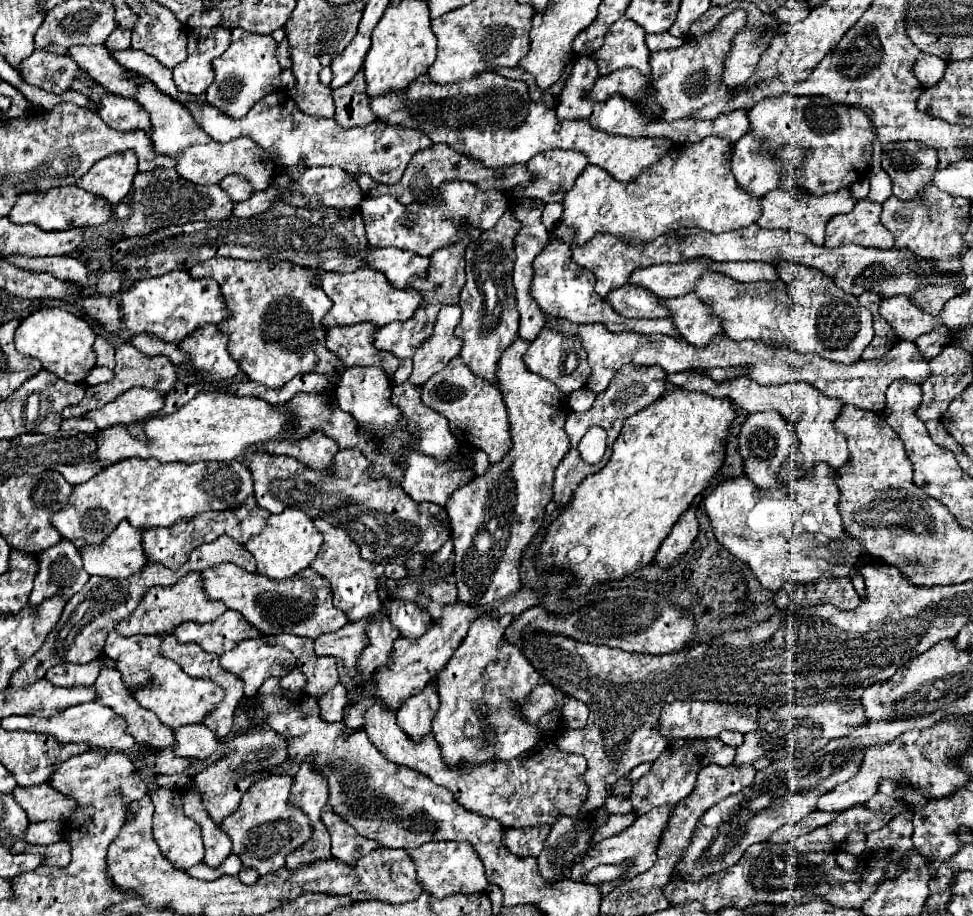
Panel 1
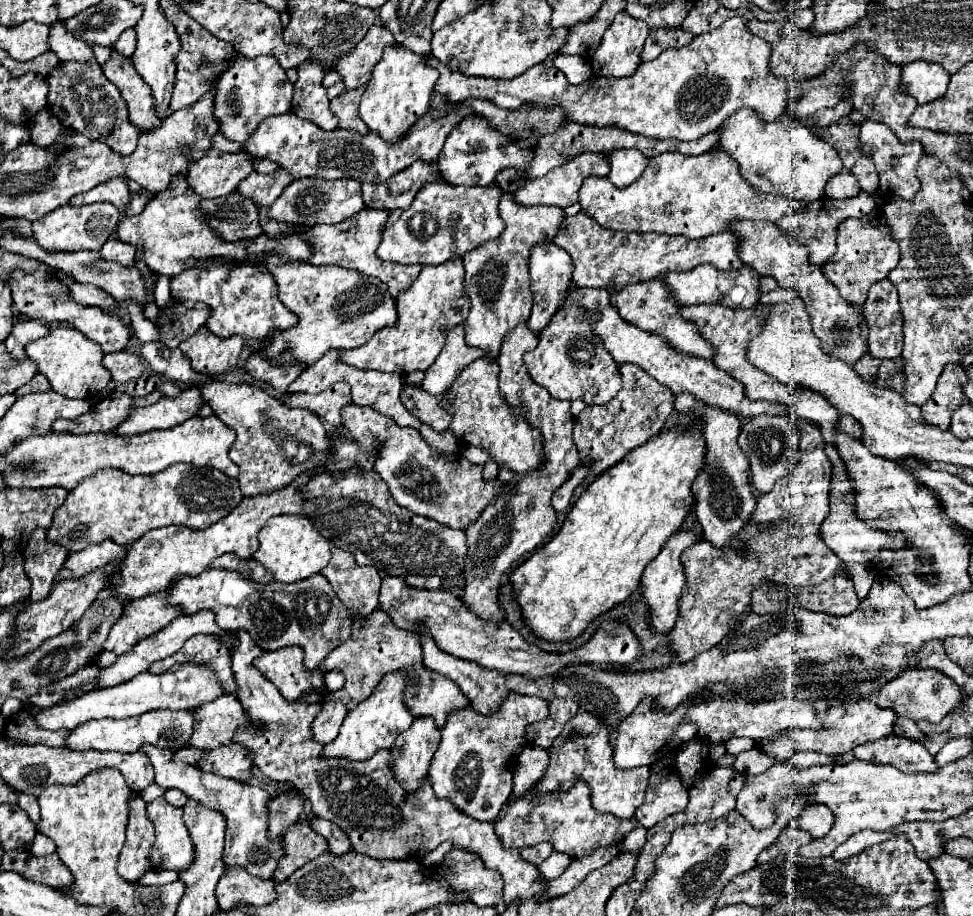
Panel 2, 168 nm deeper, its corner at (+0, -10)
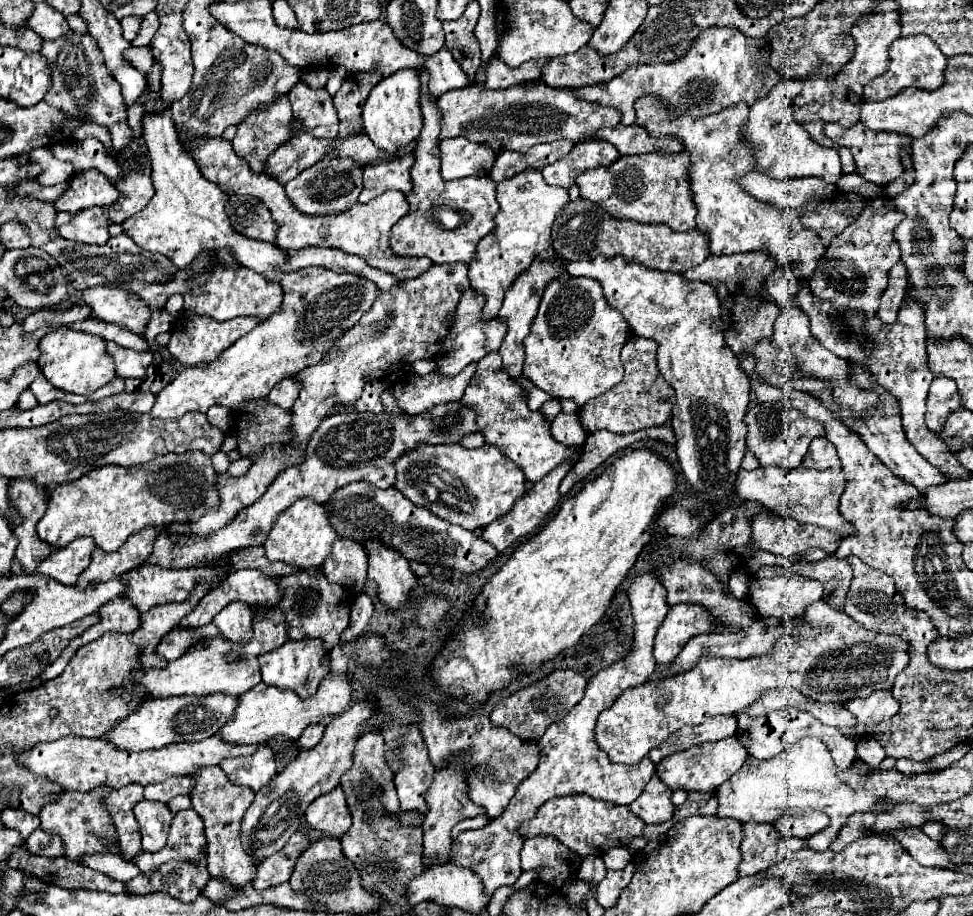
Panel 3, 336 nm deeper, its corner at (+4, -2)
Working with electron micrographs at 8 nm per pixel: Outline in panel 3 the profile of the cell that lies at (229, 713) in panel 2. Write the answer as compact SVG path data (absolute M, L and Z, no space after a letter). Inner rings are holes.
M348 675L326 677L320 685L320 691L308 699L300 699L298 695L294 695L294 691L280 691L266 683L258 683L256 687L238 697L234 715L224 723L224 727L216 735L232 745L260 745L270 741L272 737L298 739L308 725L326 721L330 715L342 713L348 707L350 695L352 687Z

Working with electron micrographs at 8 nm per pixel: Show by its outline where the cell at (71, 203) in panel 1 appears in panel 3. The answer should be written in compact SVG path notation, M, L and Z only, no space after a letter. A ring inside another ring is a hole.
M88 207L74 215L56 213L56 231L64 239L102 245L110 239L108 235L108 219L104 207Z

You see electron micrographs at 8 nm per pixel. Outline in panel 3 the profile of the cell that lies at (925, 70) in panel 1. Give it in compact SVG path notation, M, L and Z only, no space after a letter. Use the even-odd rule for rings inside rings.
M914 35L914 37L900 37L890 47L890 67L884 75L872 79L872 83L864 85L862 101L884 101L892 95L898 95L900 91L908 87L916 89L928 89L934 91L944 83L944 71L946 71L946 57L940 51L940 47L926 35Z

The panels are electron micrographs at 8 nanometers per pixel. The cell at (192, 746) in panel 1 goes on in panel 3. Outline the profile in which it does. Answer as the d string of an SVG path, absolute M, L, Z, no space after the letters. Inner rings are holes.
M260 745L256 753L248 757L232 757L226 761L232 765L226 767L226 775L230 777L230 781L234 785L248 785L254 791L268 785L268 781L276 775L274 753L268 745Z

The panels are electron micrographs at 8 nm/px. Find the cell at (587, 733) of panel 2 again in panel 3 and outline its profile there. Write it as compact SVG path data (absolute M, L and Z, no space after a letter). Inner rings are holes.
M648 571L644 575L638 575L632 581L628 597L630 597L632 615L634 615L634 649L632 649L632 653L626 659L610 665L608 669L598 671L588 681L584 699L576 707L572 707L572 711L564 719L560 719L558 723L552 723L548 727L548 731L538 741L540 763L518 785L516 795L510 799L506 811L482 829L462 831L456 837L456 841L452 843L452 851L450 851L452 863L468 867L474 873L478 873L486 895L492 895L502 885L512 885L520 877L520 873L522 873L520 847L522 847L524 839L520 839L518 827L522 821L532 819L542 803L546 803L552 797L560 797L560 795L584 793L584 795L590 795L592 799L610 801L616 805L630 805L644 791L648 779L656 771L656 765L648 757L644 757L634 767L622 765L622 763L620 765L612 763L608 759L608 755L604 755L604 751L598 747L596 733L594 733L598 715L604 709L612 707L612 703L618 699L618 695L624 689L646 683L648 677L652 675L652 671L656 669L656 661L652 655L654 637L670 609L666 603L666 587L662 585L662 581L656 575L652 575L652 571Z

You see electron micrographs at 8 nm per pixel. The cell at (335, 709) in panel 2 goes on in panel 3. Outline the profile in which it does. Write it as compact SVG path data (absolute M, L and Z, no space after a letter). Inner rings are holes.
M322 723L308 725L308 727L302 731L300 739L298 739L300 749L310 749L310 747L314 747L314 745L322 739L322 733L324 733L324 725L322 725Z

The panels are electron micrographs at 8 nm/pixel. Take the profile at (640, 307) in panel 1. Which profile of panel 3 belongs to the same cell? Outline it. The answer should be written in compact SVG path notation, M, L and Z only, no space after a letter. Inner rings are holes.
M598 255L588 261L568 263L566 267L572 277L598 279L608 305L624 315L630 329L636 331L636 335L654 339L658 343L658 369L676 391L672 429L676 435L676 453L682 473L696 493L702 493L714 505L726 507L732 501L738 469L746 453L746 427L742 419L750 401L750 387L748 377L744 375L744 371L740 371L736 363L734 351L724 345L724 327L720 319L720 299L716 287L704 281L686 281L680 273L660 273L640 263L628 263L620 257Z

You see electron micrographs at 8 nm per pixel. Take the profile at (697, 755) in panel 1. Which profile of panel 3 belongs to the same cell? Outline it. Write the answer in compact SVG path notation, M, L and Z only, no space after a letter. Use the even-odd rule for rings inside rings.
M654 773L650 783L644 787L642 795L628 807L644 823L664 823L674 813L672 791L670 791L670 787L666 787L666 783L662 783L658 773Z

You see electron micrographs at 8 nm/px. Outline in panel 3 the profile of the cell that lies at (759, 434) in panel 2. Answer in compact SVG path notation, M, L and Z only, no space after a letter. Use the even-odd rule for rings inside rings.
M784 401L754 405L752 409L746 411L744 423L748 427L748 437L746 437L748 451L756 455L760 467L778 465L784 469L796 469L808 451L810 441L816 435L824 435L824 427L820 427L820 423L816 423L810 417L804 417L800 411L786 405Z

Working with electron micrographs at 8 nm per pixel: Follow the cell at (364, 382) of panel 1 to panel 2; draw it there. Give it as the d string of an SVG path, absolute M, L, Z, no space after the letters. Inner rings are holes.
M348 405L342 409L342 421L352 439L360 443L364 451L368 451L372 443L382 441L374 471L388 483L394 501L416 515L434 519L452 529L464 529L480 517L480 511L484 511L488 503L494 503L494 499L502 493L512 491L512 485L500 483L498 479L486 481L484 465L474 465L458 453L440 455L440 451L432 451L416 429L402 429L392 419L376 413L372 407Z

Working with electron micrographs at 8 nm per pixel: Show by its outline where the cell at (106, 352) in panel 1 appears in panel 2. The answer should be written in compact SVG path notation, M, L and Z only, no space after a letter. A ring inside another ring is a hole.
M132 351L108 353L108 355L104 355L102 365L112 373L112 379L116 383L138 379L144 373L144 369L146 369L144 359L140 359L140 355L136 355Z

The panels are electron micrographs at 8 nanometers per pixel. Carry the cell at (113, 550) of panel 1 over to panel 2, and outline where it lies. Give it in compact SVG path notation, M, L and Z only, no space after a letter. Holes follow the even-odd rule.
M108 539L102 543L94 543L92 547L86 547L84 551L70 553L68 559L64 561L64 567L60 569L60 575L56 577L56 583L64 581L64 579L74 579L74 577L78 579L86 573L102 569L112 559L124 557L124 551L126 551L124 545L116 545Z

